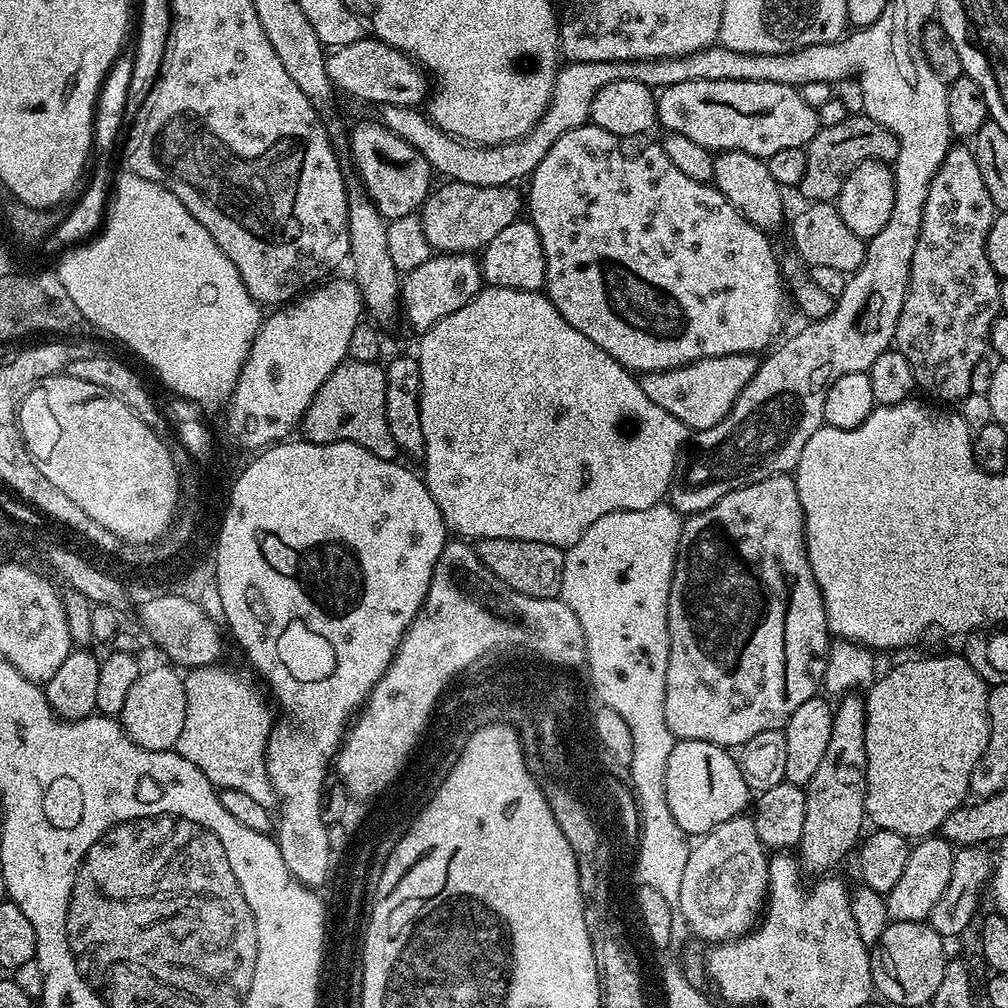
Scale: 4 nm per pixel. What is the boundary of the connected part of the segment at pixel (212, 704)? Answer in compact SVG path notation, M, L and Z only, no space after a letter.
M221 666L193 668L184 676L186 686L186 722L182 725L182 734L178 734L175 751L186 762L194 762L202 774L217 789L242 790L242 794L254 798L269 806L277 803L276 792L272 789L270 774L266 766L268 739L274 727L274 719L268 713L259 694L236 672Z

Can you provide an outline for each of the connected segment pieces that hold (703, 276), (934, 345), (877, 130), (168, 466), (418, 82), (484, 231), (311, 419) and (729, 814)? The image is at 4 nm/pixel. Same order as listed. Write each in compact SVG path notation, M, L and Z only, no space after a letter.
M591 122L580 128L570 130L550 146L546 158L538 162L527 181L526 216L531 220L534 230L538 230L538 238L542 242L542 254L546 262L543 291L550 302L574 326L574 330L582 330L594 346L602 346L610 358L614 358L633 374L645 372L665 372L671 368L681 368L702 358L718 358L719 356L747 356L760 354L771 349L777 343L776 335L784 328L784 298L786 299L786 283L780 275L778 253L772 249L769 233L754 226L739 210L730 206L730 202L712 184L694 182L694 178L686 178L670 158L666 158L666 150L659 144L648 144L641 152L631 156L624 152L621 137L602 130Z
M953 143L938 174L934 174L930 182L918 242L910 262L908 293L902 302L894 341L895 351L901 352L910 362L916 388L936 402L959 402L971 392L970 376L974 366L985 359L992 338L992 323L1001 315L998 298L1001 277L990 266L990 258L986 254L986 238L998 213L990 198L990 190L986 190L982 182L982 170L978 170L975 151L964 144L967 143Z
M863 114L849 115L838 126L823 126L806 146L805 173L798 185L798 192L808 202L832 202L839 196L846 178L862 162L879 160L895 161L898 154L898 138L878 122Z
M61 374L42 378L32 387L30 394L26 394L26 398L20 404L18 421L20 434L24 437L24 445L28 448L28 453L32 455L34 466L38 466L38 470L42 470L43 476L51 484L58 486L58 490L62 490L62 494L66 494L66 498L70 498L70 502L82 506L82 510L86 510L86 514L90 514L90 518L94 518L94 522L106 526L106 530L110 530L110 534L115 536L117 541L123 542L125 545L150 545L160 540L167 533L174 523L174 517L180 503L180 478L176 475L175 464L171 460L171 454L166 445L154 434L154 431L142 422L138 414L126 402L120 400L114 393L108 392L102 386L94 386L91 382Z
M363 38L342 45L328 56L328 73L333 85L356 100L369 100L373 106L420 106L430 92L430 80L423 68L402 50L375 38Z
M444 182L440 189L429 195L419 213L422 228L426 230L426 242L437 253L479 253L506 226L513 224L522 212L522 196L512 186L470 186Z
M345 359L322 382L302 421L302 436L311 444L350 442L378 454L378 458L396 460L398 449L390 426L386 426L386 374L379 363Z
M677 740L674 750L670 750L670 762L666 762L666 802L670 804L670 814L674 814L674 822L678 822L678 826L682 826L689 837L699 838L722 822L741 815L747 809L744 808L747 804L749 807L750 790L746 786L746 778L742 778L737 757L729 749L719 748L710 742Z

